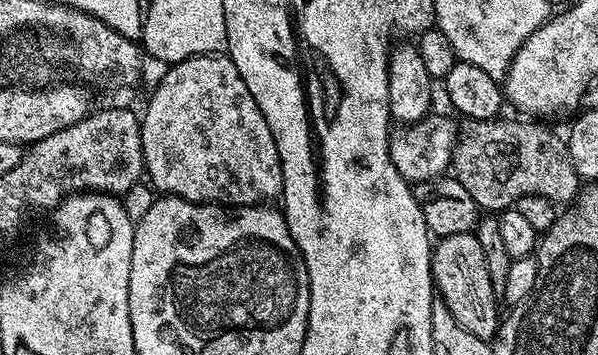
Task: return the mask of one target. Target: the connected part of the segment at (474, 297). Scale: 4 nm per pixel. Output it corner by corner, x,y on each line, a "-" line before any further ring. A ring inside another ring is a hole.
474,233
440,237
431,252
431,275
435,277
438,297
453,314
453,320
457,320
465,332
473,332
473,336
494,339
501,321
500,303
485,269
485,252
481,252
481,244

